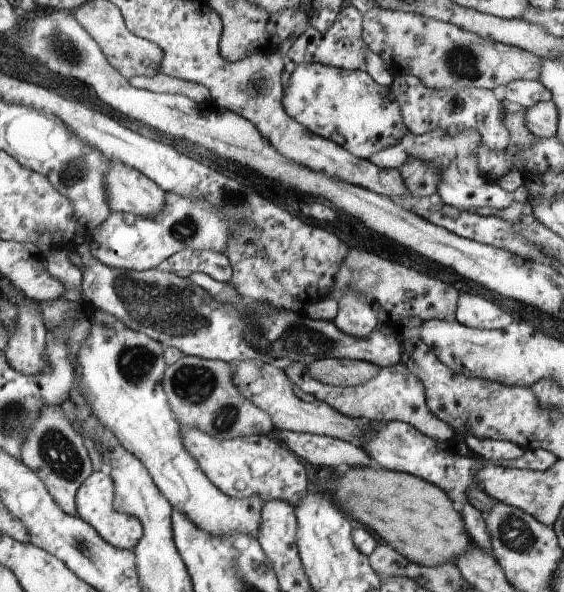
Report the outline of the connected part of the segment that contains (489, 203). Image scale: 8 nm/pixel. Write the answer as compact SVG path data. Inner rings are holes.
M441 129L415 135L407 133L397 145L386 147L383 151L375 153L371 161L381 168L399 169L405 161L411 157L433 163L439 169L439 183L437 192L441 201L457 209L476 210L480 207L493 207L493 209L505 209L513 203L513 195L509 191L501 189L496 182L489 182L481 176L477 163L477 148L481 143L481 135L473 129L465 129L463 133L455 137L446 136Z

